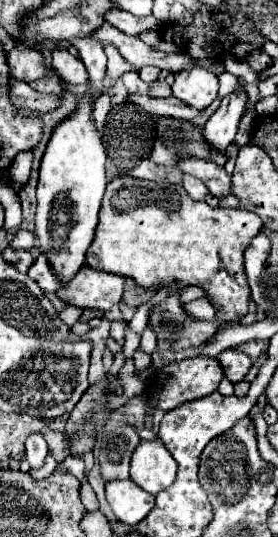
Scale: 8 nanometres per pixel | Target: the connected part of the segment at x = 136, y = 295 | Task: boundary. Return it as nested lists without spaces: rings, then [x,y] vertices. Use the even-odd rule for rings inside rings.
[[[126,277],[121,302],[138,308],[139,306],[148,302],[155,295],[155,293],[156,291],[154,291],[154,289],[142,289],[136,285],[136,282],[133,279]]]

